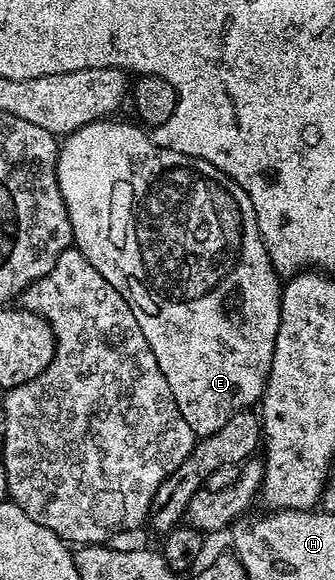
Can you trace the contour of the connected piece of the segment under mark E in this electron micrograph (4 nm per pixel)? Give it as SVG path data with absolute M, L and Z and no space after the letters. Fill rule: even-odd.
M107 118L97 120L88 126L76 129L75 132L71 132L69 136L61 141L58 149L58 185L60 186L60 194L66 203L68 218L72 222L73 247L77 248L80 254L84 254L84 258L88 258L88 262L92 262L92 266L96 266L96 270L100 270L100 274L104 278L104 282L108 282L108 286L112 286L126 299L132 314L136 314L136 322L140 322L140 330L144 330L144 338L148 338L148 346L152 346L152 354L156 354L160 374L164 374L164 382L168 382L168 386L172 390L172 398L176 398L176 406L180 406L180 414L184 414L184 422L188 422L188 426L193 430L195 437L201 438L220 430L220 426L224 426L224 422L228 422L228 418L232 418L238 411L253 409L261 401L262 390L266 387L266 379L270 374L272 354L276 346L276 330L280 330L280 302L282 301L284 284L277 270L272 266L270 250L262 241L260 226L256 222L256 210L252 206L252 198L248 198L246 191L232 178L228 178L228 174L224 174L219 168L212 166L212 162L204 162L200 158L192 158L188 154L180 154L176 150L162 148L154 141L153 135L145 127L139 126L137 123L134 124L121 124L118 118Z

